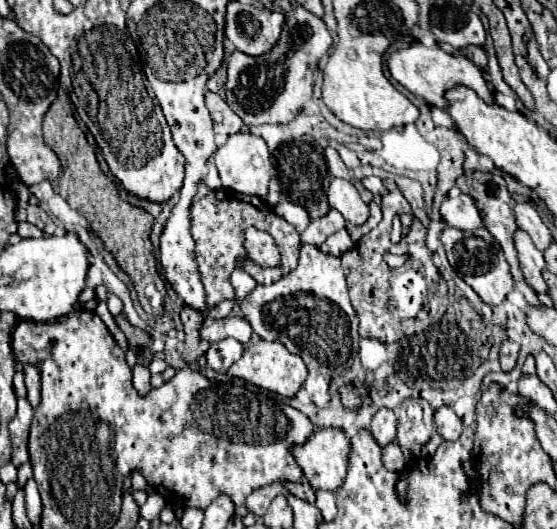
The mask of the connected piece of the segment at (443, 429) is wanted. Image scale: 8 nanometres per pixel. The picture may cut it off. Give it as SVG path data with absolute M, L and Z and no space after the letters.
M443 406L435 412L435 424L437 424L437 432L445 440L457 440L461 436L463 424L451 406Z

